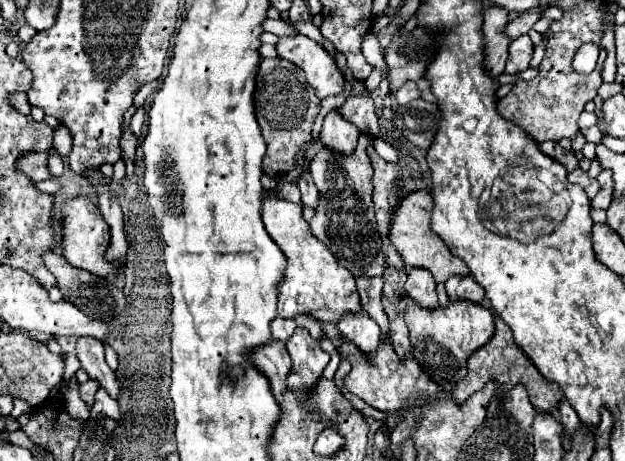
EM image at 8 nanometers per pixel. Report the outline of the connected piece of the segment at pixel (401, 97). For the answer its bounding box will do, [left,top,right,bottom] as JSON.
[394,82,420,104]

